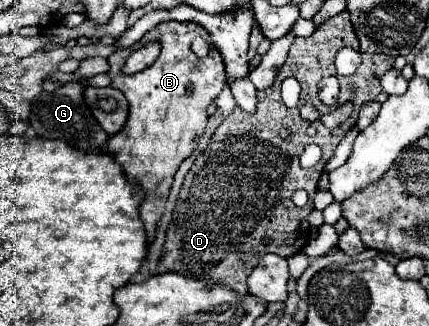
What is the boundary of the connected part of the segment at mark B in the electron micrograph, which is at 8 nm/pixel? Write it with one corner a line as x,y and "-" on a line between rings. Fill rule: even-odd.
163,21
149,33
145,33
129,49
115,51
109,57
111,85
125,93
129,101
129,119
125,127
109,139
107,153
125,169
127,179
135,181
143,191
139,217
145,223
149,245
153,243
159,221
163,219
163,209
171,191
173,177
179,165
197,149
201,135
205,133
205,125
209,119
207,105
225,87
225,69
221,55
211,45
209,55
197,59
197,55
191,51
191,41
195,37
203,37
205,41
209,41
207,31
197,23
-
147,41
161,43
161,55
157,57
157,61
139,73
121,75
125,59

